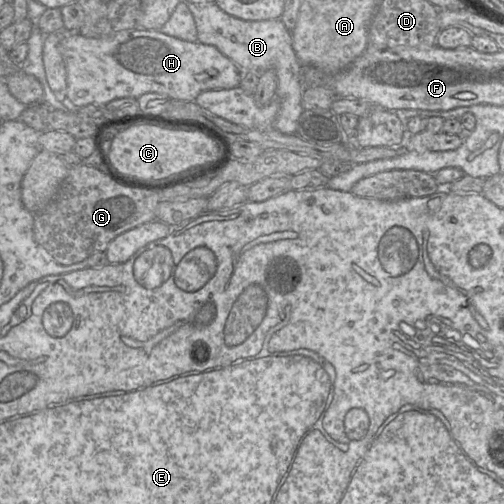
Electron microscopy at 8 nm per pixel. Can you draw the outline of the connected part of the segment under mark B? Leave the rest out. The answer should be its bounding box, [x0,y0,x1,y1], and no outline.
[186,2,303,134]

